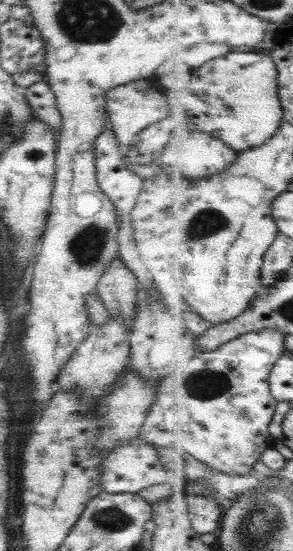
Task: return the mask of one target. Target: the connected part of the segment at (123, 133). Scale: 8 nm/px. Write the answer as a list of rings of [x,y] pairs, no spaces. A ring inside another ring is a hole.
[[[131,81],[119,85],[107,93],[105,110],[109,114],[108,126],[114,131],[121,153],[127,153],[133,145],[137,145],[136,137],[151,123],[167,118],[169,114],[165,92],[155,89],[153,81]]]

